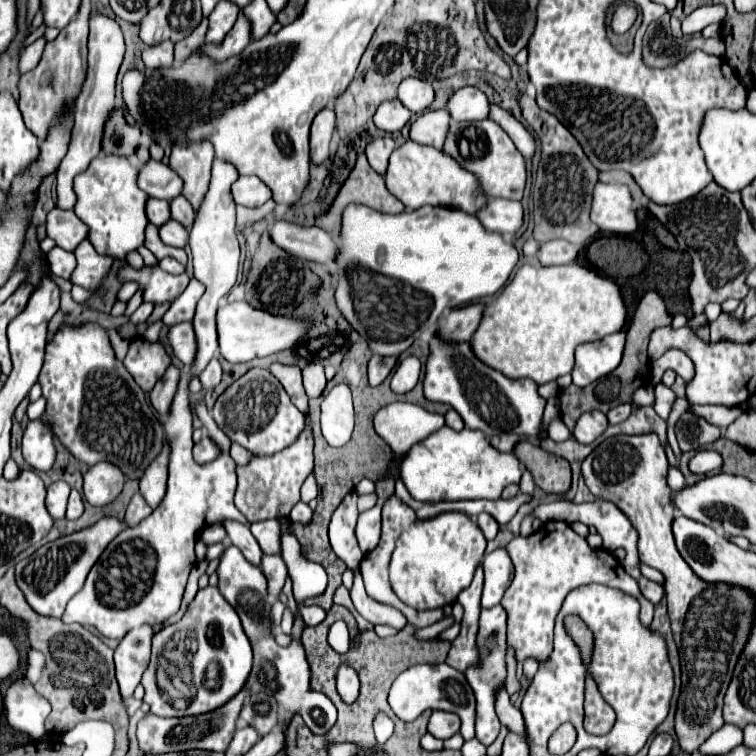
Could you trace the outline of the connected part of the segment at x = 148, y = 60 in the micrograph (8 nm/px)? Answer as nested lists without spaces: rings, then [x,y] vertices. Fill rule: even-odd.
[[[162,41],[158,45],[146,47],[142,53],[144,65],[148,69],[156,69],[156,67],[170,67],[174,61],[174,43],[172,41]]]

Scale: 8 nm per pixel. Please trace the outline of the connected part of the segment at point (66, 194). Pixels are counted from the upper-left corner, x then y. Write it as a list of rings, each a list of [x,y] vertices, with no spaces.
[[[94,13],[90,17],[90,33],[88,33],[88,71],[86,79],[82,83],[82,91],[76,99],[76,119],[72,129],[72,141],[66,157],[60,163],[60,169],[56,173],[58,179],[58,207],[60,209],[72,209],[74,203],[74,191],[72,191],[72,179],[88,169],[88,163],[100,153],[102,149],[102,135],[104,125],[108,121],[108,115],[114,107],[114,83],[116,73],[124,57],[124,39],[120,25],[108,17],[106,13]]]

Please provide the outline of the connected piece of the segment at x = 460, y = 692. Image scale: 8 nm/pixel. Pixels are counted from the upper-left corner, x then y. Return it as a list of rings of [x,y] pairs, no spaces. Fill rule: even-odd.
[[[446,663],[440,665],[412,665],[406,671],[402,671],[396,681],[392,683],[388,703],[392,711],[402,719],[402,721],[414,721],[418,715],[422,715],[426,709],[440,709],[440,711],[452,711],[460,715],[462,719],[462,737],[472,739],[474,737],[474,695],[472,689],[468,687],[468,681],[464,673],[452,669]]]

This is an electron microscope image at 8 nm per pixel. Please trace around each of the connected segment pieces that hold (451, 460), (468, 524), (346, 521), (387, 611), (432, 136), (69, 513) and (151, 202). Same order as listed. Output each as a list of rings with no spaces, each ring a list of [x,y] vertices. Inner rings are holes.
[[[442,427],[430,433],[420,443],[414,443],[400,463],[400,479],[406,485],[408,493],[422,503],[438,503],[438,501],[456,501],[456,499],[498,499],[502,489],[510,483],[520,483],[522,471],[520,463],[512,453],[496,451],[488,439],[480,431],[472,431],[464,427],[462,431],[452,431],[450,427]]]
[[[440,515],[440,519],[416,521],[396,541],[396,549],[390,561],[392,589],[406,605],[414,609],[440,609],[446,605],[454,605],[458,593],[472,583],[474,571],[482,561],[484,549],[486,549],[486,539],[484,535],[480,535],[480,529],[476,527],[474,519],[468,519],[468,515]]]
[[[348,493],[344,501],[338,505],[338,509],[332,515],[330,521],[330,543],[334,553],[346,563],[350,571],[356,571],[360,565],[360,559],[364,557],[354,535],[358,509],[356,509],[356,493]]]
[[[358,571],[354,573],[354,587],[352,587],[350,595],[352,595],[352,603],[354,603],[356,611],[364,619],[368,619],[370,623],[374,623],[374,625],[376,623],[386,623],[386,625],[392,625],[396,629],[404,629],[408,625],[406,617],[400,615],[400,611],[396,611],[396,609],[392,609],[388,605],[382,605],[378,601],[374,601],[372,597],[368,597]]]
[[[446,109],[424,111],[410,125],[410,139],[420,145],[430,145],[430,147],[440,149],[444,143],[444,135],[446,135],[448,125],[450,125],[450,115]]]
[[[72,489],[70,493],[70,499],[68,499],[68,509],[66,509],[66,519],[78,519],[84,511],[84,503],[82,503],[82,497],[76,489]]]
[[[148,197],[148,201],[146,201],[146,215],[148,215],[150,223],[160,227],[160,223],[166,223],[170,219],[170,215],[168,215],[168,201]]]

